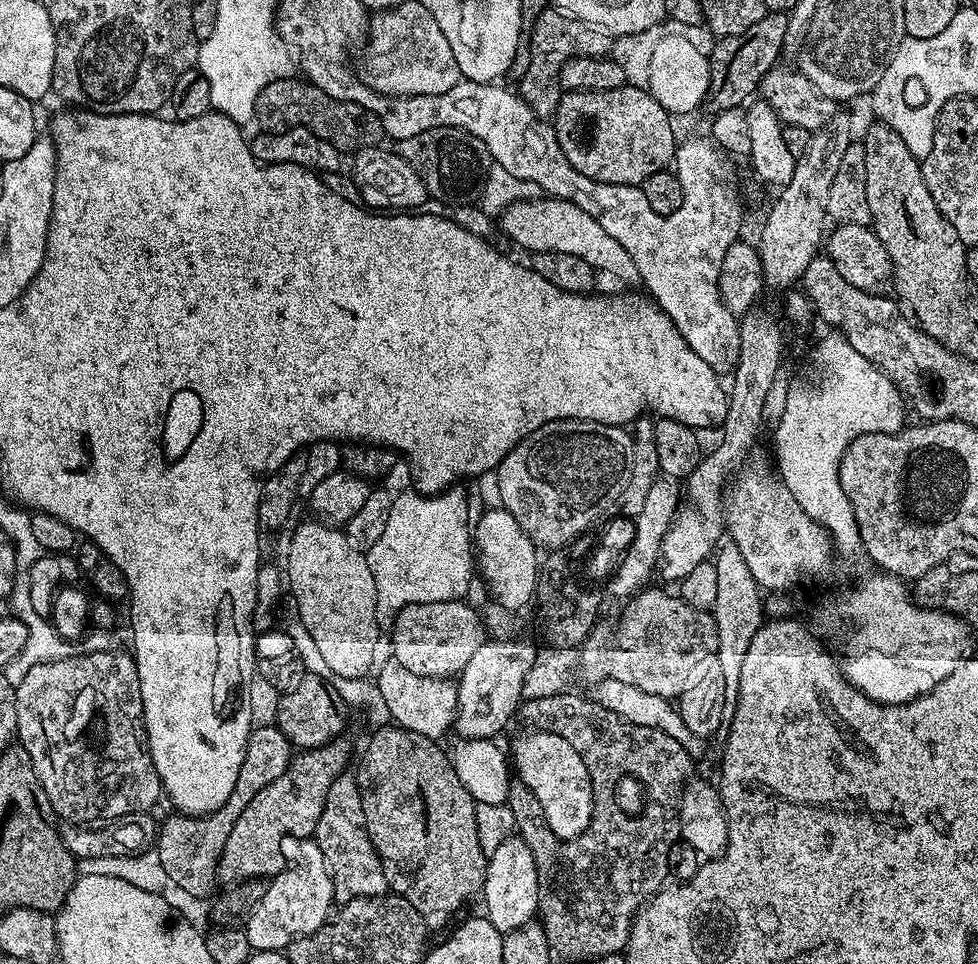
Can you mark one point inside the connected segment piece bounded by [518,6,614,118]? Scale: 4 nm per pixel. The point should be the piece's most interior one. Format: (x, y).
(557, 38)

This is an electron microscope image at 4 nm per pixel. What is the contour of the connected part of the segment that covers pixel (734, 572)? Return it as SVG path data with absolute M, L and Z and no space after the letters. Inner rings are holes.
M731 542L723 543L715 553L713 564L717 571L717 597L712 609L716 626L715 656L721 663L722 674L725 675L726 699L722 706L723 725L731 724L734 711L737 710L738 690L741 689L743 659L750 648L751 639L757 634L765 621L762 604L762 590L754 582L753 574L746 564L745 558Z

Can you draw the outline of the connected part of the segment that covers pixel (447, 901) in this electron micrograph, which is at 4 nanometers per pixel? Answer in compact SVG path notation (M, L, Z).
M399 726L377 727L372 733L374 733L373 736L369 738L368 745L364 748L364 757L360 760L360 769L355 769L354 772L356 785L360 787L362 810L366 814L368 833L372 839L372 845L376 848L376 853L380 856L380 861L384 864L384 873L388 879L389 889L395 895L406 898L406 902L410 902L410 906L414 906L414 910L418 910L418 914L422 914L422 918L429 929L436 930L436 928L442 927L475 892L477 895L484 886L486 870L488 869L488 856L484 854L482 846L479 845L478 829L475 821L477 802L470 794L470 790L466 790L466 786L462 786L462 782L452 765L449 753L447 751L443 752L437 741Z

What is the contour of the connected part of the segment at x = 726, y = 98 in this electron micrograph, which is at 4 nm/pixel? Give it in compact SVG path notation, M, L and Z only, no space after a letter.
M768 11L761 20L754 22L754 26L750 26L750 30L742 30L742 34L725 36L715 41L716 45L712 52L710 48L708 56L710 86L708 98L702 105L703 111L715 114L739 108L747 105L757 95L762 78L771 68L777 67L779 60L776 59L784 52L787 25L788 13Z

